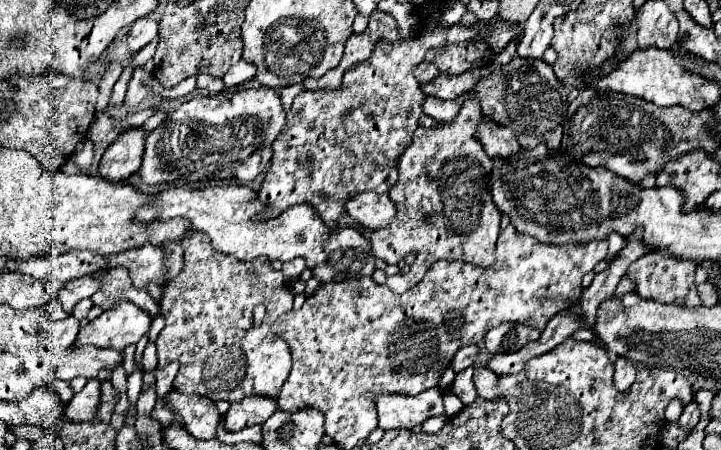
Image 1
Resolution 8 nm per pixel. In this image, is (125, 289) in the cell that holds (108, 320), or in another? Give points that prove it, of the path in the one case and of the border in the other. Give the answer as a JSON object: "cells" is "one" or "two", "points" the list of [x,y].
{"cells":"two","points":[[104,310],[110,309],[114,300],[122,298],[122,300],[132,301],[138,308],[150,313],[152,318]]}

